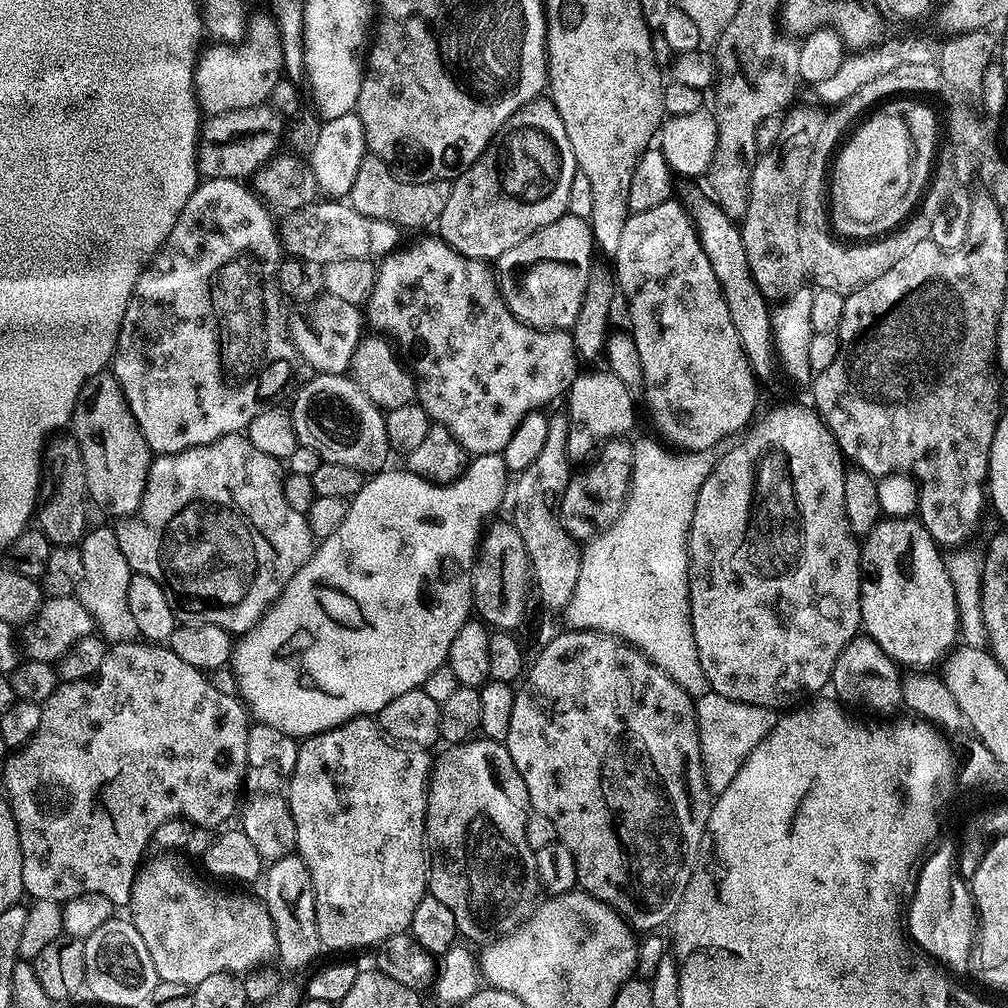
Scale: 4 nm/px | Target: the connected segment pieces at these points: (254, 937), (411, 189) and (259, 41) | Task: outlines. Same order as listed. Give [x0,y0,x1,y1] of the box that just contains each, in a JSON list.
[[130,852,276,986],[346,154,452,230],[191,15,286,116]]

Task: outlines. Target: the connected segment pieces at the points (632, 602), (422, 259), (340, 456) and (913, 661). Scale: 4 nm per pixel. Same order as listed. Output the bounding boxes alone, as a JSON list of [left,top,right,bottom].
[[562,436,740,698],[366,234,578,457],[290,374,390,474],[860,516,958,670]]

